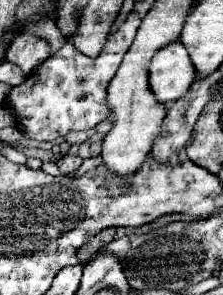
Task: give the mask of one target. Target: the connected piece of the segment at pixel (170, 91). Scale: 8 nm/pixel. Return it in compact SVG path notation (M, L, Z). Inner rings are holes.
M180 41L166 45L152 59L150 89L162 103L180 99L196 77L198 73L186 53L186 47Z

